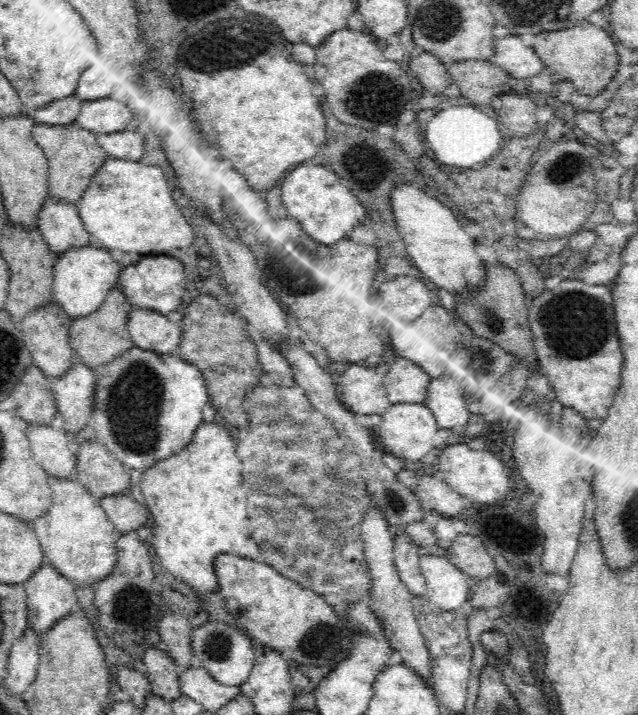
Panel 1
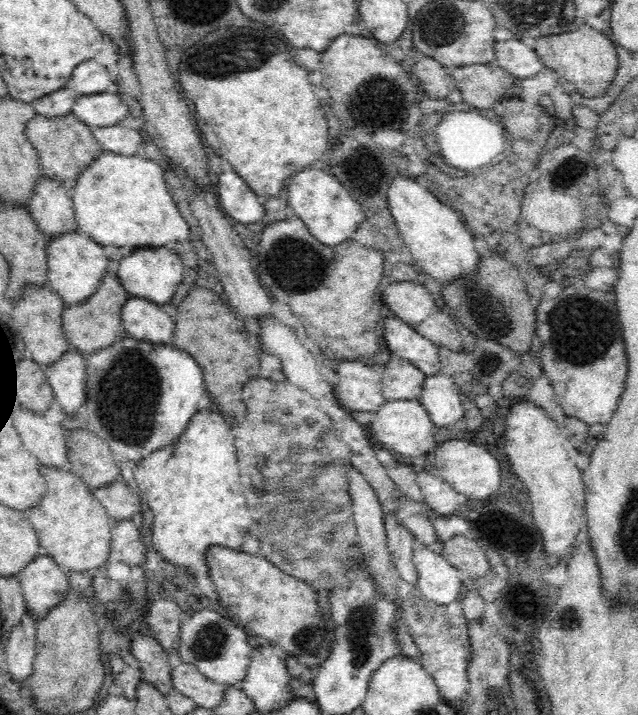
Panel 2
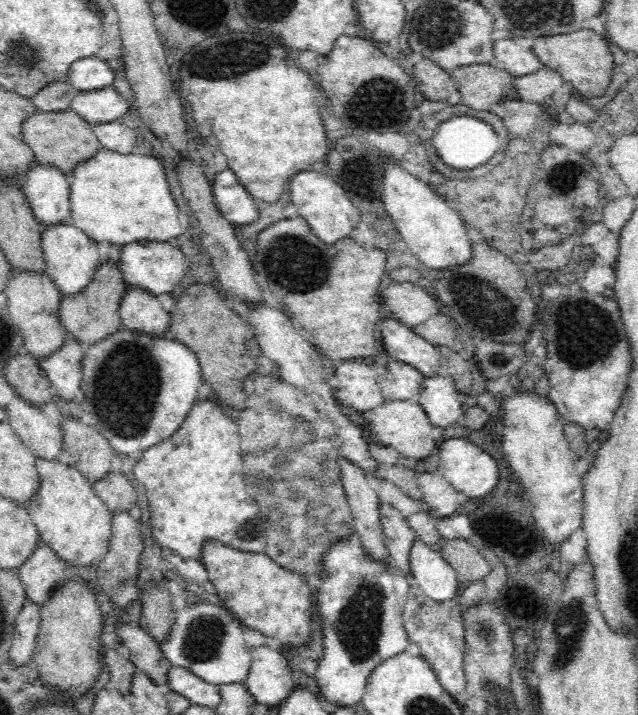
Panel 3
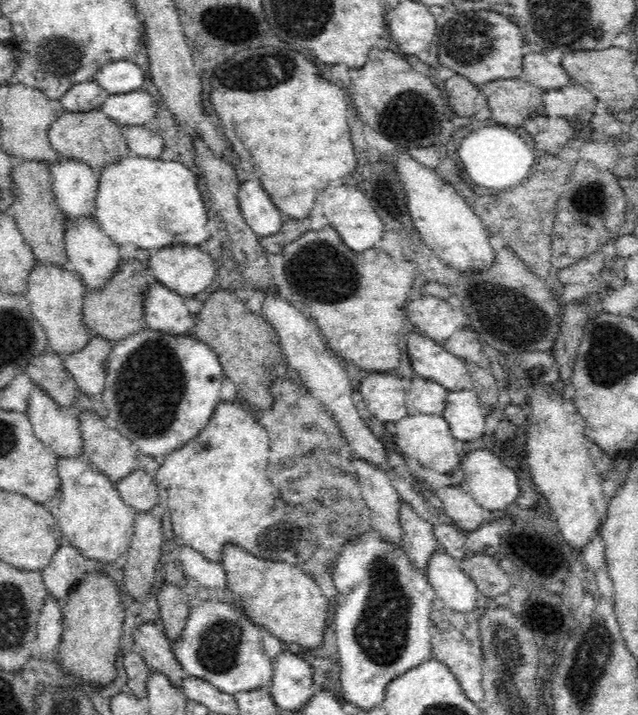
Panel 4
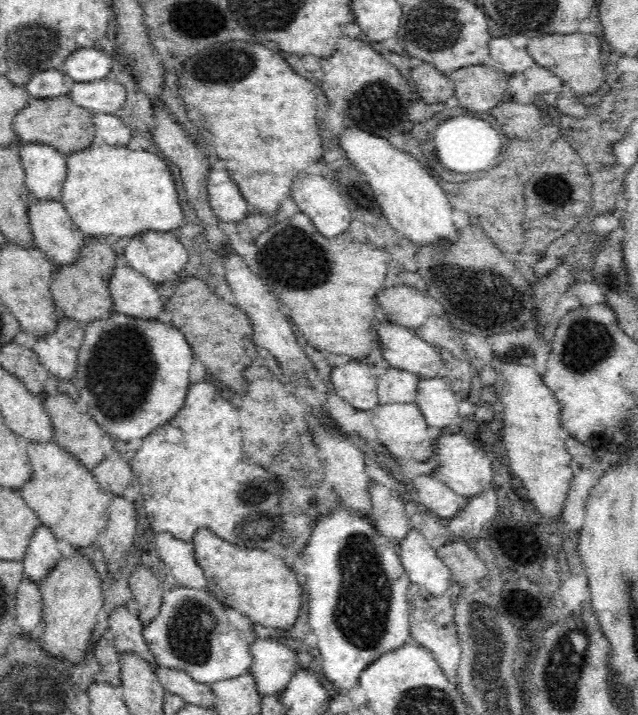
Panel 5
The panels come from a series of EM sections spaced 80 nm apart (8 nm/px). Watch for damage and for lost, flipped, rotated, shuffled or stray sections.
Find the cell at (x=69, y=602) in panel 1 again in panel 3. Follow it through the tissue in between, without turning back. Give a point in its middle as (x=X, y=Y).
(x=44, y=572)

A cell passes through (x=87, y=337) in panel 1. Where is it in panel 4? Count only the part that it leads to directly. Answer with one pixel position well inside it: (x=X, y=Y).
(x=116, y=312)

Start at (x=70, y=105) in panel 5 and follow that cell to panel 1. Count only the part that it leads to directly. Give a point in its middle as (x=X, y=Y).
(x=75, y=156)

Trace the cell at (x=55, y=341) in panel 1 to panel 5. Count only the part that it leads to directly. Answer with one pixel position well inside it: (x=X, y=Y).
(x=22, y=278)

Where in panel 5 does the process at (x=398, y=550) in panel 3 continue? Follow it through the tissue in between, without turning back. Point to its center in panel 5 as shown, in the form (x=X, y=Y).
(x=387, y=515)

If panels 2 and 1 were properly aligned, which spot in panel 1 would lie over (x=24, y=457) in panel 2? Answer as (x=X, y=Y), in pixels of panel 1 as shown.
(x=28, y=460)

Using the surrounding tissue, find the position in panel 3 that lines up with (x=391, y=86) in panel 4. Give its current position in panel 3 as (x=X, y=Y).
(x=360, y=74)

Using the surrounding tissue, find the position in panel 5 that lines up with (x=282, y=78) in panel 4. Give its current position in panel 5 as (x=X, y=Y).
(x=251, y=68)

